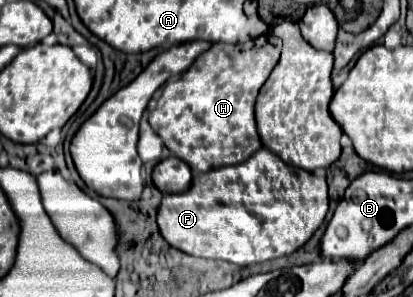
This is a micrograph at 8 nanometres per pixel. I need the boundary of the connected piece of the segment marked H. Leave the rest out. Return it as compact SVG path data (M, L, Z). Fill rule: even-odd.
M268 33L260 35L254 41L246 41L244 47L226 47L222 43L210 43L210 49L204 51L188 71L182 73L180 81L168 81L162 97L158 99L158 107L150 113L150 125L160 135L164 145L172 155L182 159L192 167L192 171L204 173L224 165L236 165L246 161L252 153L262 147L258 137L256 119L254 119L254 103L260 87L266 83L268 75L276 67L280 59L282 41Z

